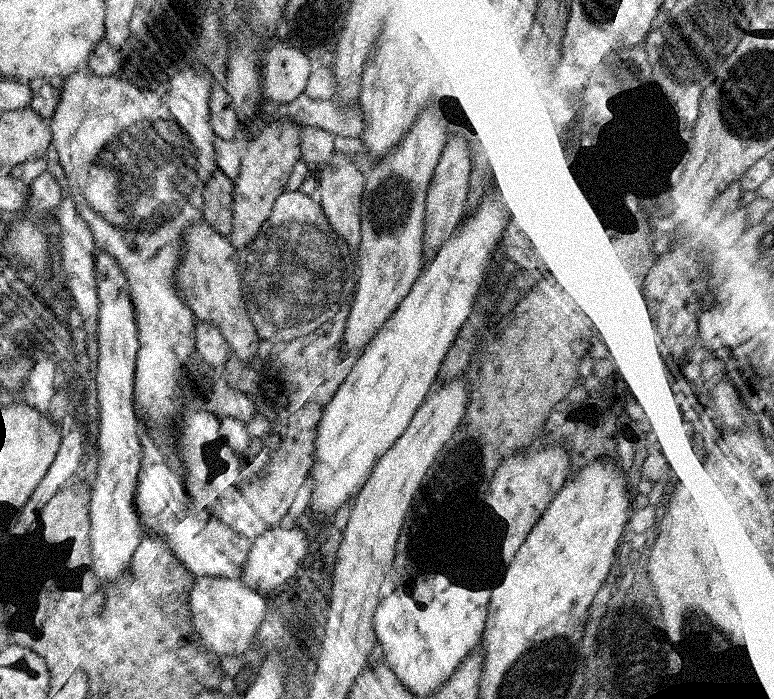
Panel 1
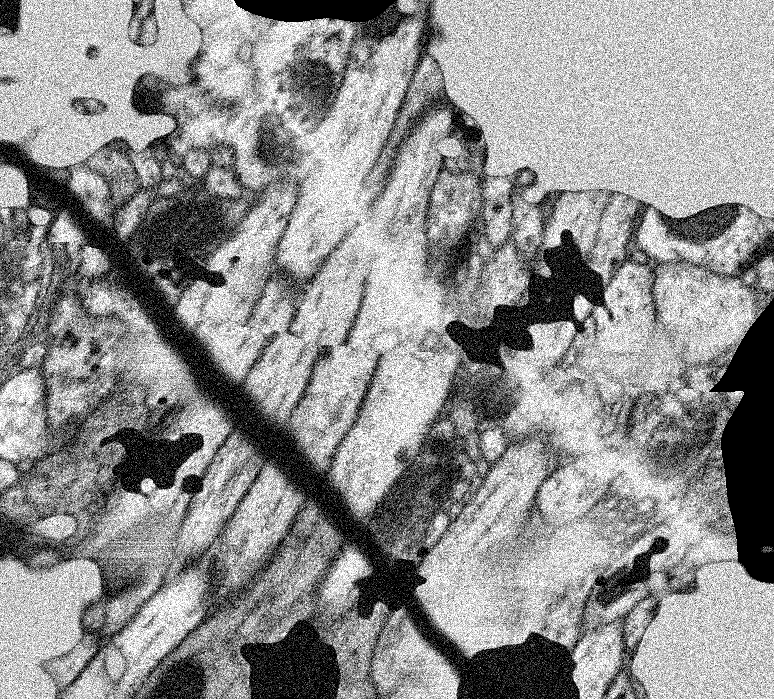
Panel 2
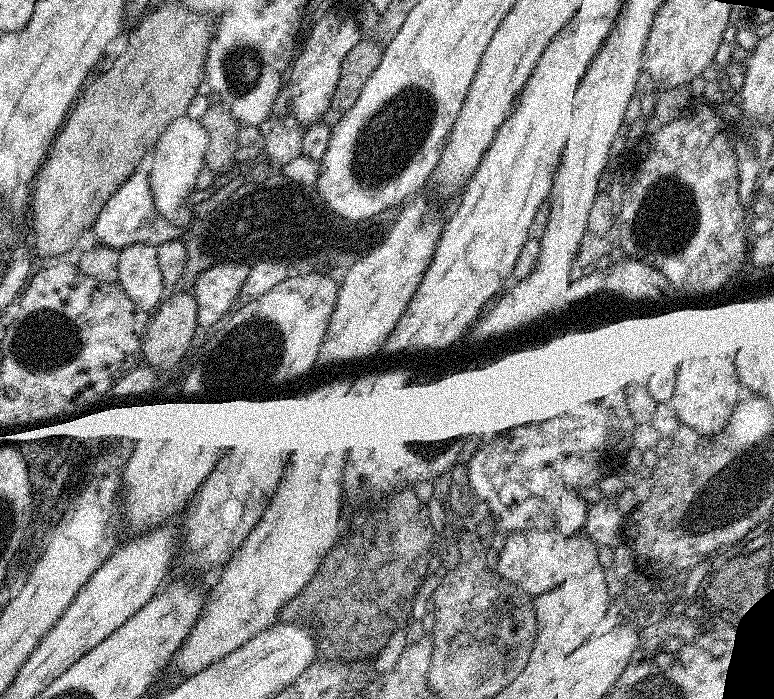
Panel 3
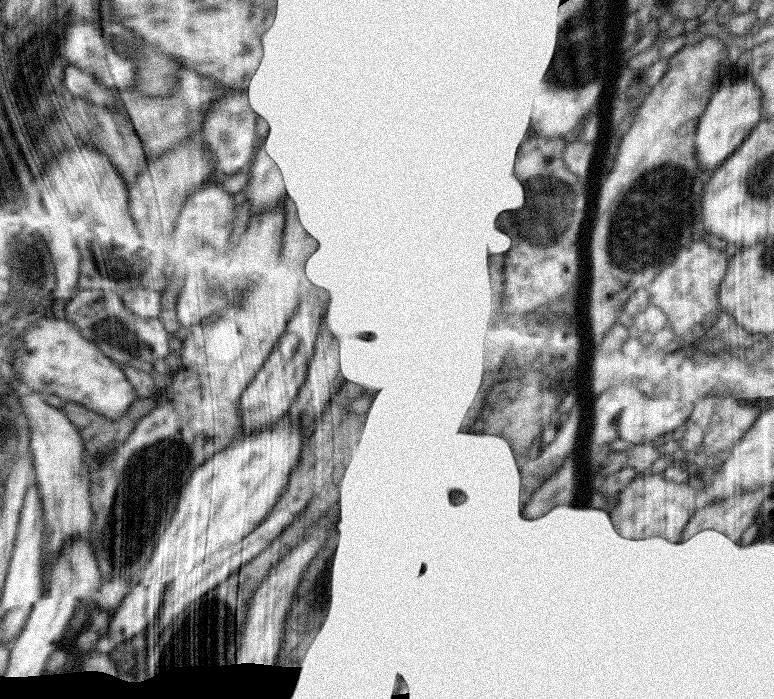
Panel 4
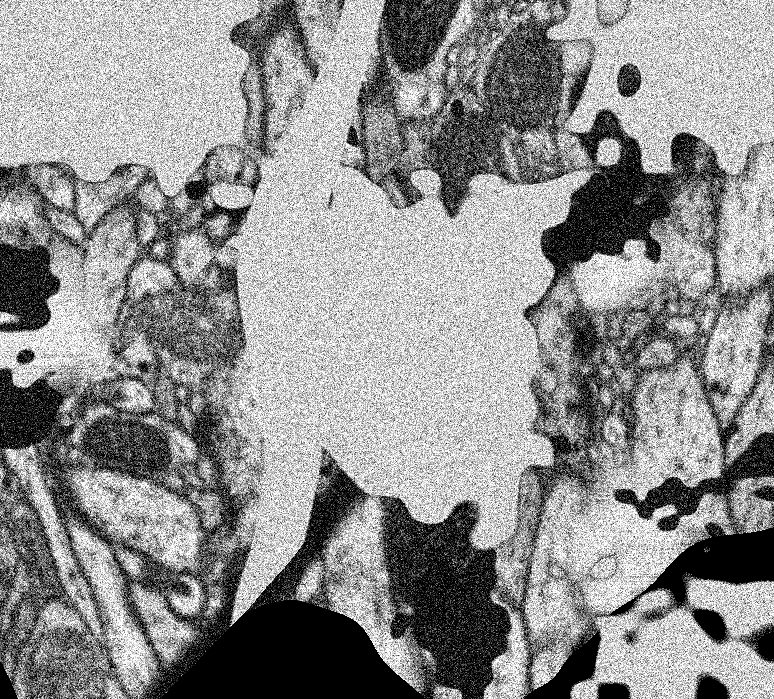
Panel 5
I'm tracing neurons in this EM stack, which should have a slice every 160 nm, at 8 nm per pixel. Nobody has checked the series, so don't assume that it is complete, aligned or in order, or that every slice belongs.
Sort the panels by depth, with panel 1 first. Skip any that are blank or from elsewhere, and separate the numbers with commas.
1, 5, 4, 2, 3

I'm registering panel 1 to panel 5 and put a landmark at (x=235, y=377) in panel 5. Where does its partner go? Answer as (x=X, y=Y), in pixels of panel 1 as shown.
(x=299, y=342)

